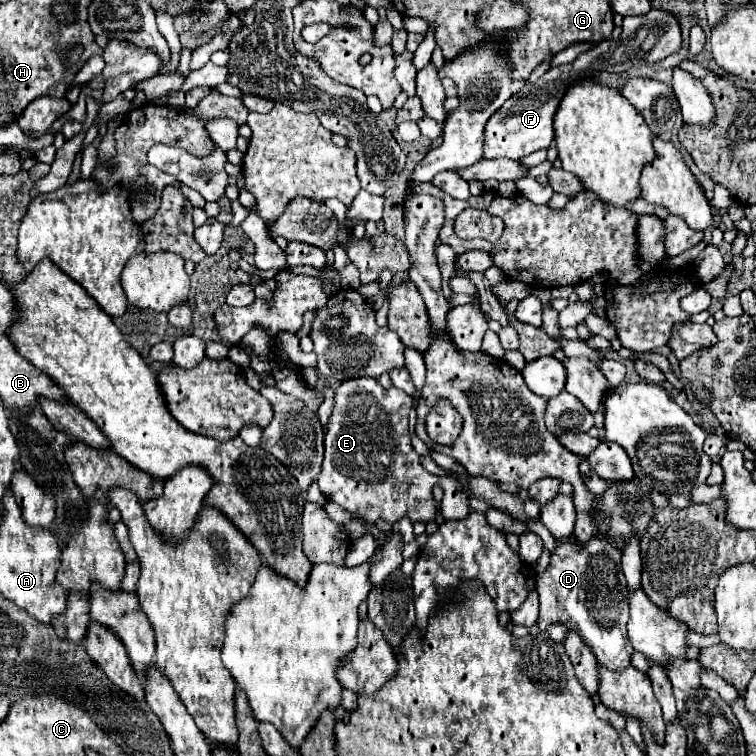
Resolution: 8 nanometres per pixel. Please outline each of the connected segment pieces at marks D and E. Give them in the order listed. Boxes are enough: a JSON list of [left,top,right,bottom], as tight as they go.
[[536,537,634,671],[318,377,438,525]]

